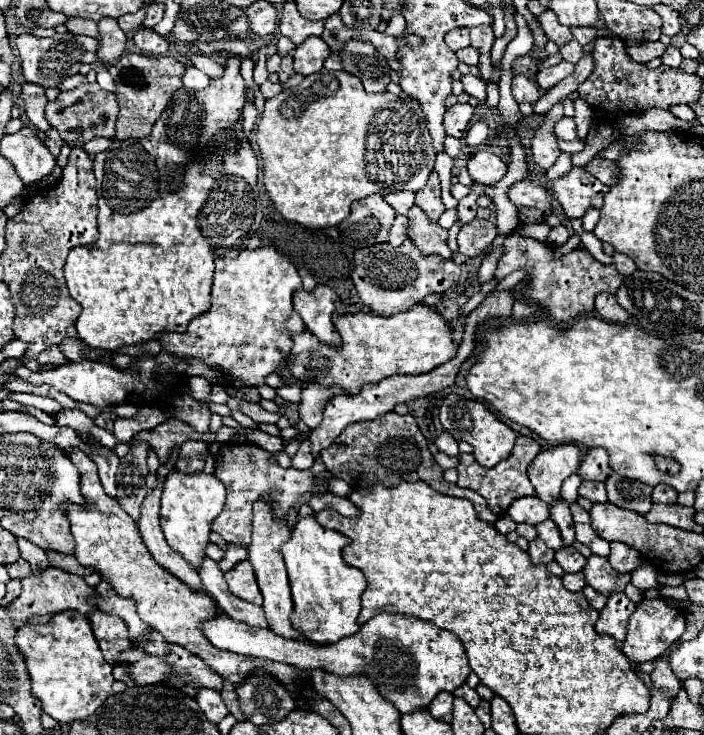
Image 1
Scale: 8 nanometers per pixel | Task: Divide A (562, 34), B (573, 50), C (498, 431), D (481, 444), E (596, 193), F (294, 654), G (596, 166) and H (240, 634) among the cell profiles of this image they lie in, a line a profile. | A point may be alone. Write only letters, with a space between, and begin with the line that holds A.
A
B
C D
E
F H
G

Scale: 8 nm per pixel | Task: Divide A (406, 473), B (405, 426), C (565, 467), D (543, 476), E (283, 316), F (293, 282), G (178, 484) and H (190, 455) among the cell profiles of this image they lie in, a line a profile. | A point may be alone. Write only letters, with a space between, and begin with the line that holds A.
A B
C D
E F
G
H

